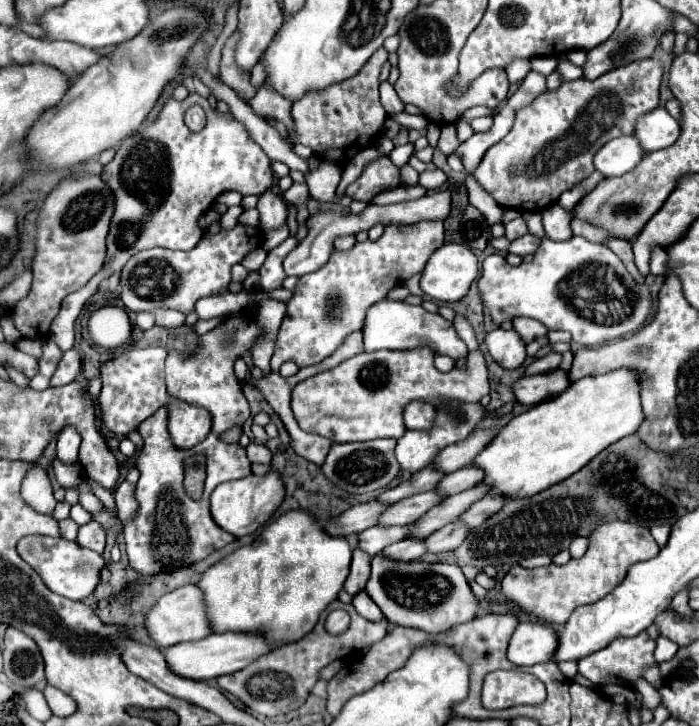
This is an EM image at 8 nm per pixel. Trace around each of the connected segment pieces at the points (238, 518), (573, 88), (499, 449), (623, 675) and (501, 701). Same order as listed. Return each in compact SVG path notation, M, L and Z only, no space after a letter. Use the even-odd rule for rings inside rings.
M270 470L266 476L250 474L248 478L240 478L240 480L216 486L216 490L210 494L210 514L212 514L212 520L222 530L240 538L264 526L270 520L270 516L278 510L282 500L284 500L284 482L278 476L278 472Z
M646 58L642 62L632 62L628 66L606 72L596 80L574 80L562 82L554 92L540 94L530 106L518 110L514 128L506 138L494 144L482 158L474 178L482 188L494 196L498 204L512 206L518 204L518 210L542 210L558 200L558 196L578 184L582 178L594 172L592 158L598 148L602 148L612 138L622 134L632 134L634 122L638 116L654 110L658 106L658 90L662 82L662 64L656 58Z
M618 368L602 376L586 376L556 398L544 400L508 422L472 466L486 472L484 482L490 486L490 494L530 498L576 474L610 444L636 434L642 422L636 370Z
M642 632L634 638L618 638L610 646L598 650L596 654L588 654L586 658L580 658L578 672L596 686L608 682L620 686L632 686L632 682L642 676L642 670L654 662L654 648L656 648L656 640L652 640L648 632Z
M496 670L484 678L484 708L498 710L518 704L536 704L544 702L544 698L544 684L532 674L524 674L520 670Z

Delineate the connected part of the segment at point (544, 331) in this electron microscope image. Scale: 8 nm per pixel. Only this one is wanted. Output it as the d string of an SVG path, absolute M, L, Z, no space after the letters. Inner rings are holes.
M514 318L514 330L518 332L518 336L522 338L524 344L530 344L536 338L544 338L548 336L548 328L542 326L538 320L528 320L528 318Z

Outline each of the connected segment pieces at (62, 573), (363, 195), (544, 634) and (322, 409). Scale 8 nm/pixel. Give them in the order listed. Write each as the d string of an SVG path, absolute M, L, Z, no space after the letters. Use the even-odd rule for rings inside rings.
M28 536L22 538L18 544L18 554L40 574L44 584L70 600L84 600L100 582L100 570L106 568L106 560L92 550L78 546L76 542L68 542L62 538L42 538L42 536Z
M388 156L376 158L364 166L362 176L348 188L348 196L354 200L370 202L384 188L400 186L400 170L392 164Z
M520 622L512 634L508 656L516 666L534 666L540 662L552 662L558 648L558 634L544 622Z
M428 346L414 350L376 350L356 354L328 372L302 380L292 390L292 410L302 430L316 432L332 442L400 438L406 432L402 410L408 402L422 400L434 406L440 406L442 398L478 402L488 390L488 370L480 350L472 352L472 370L454 368L450 374L436 370L434 352Z

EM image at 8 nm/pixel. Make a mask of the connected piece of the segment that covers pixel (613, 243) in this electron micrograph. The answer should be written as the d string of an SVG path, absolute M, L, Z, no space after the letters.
M612 238L612 240L606 240L604 242L622 262L624 262L624 266L628 268L628 272L640 282L640 272L638 272L638 268L636 268L636 264L634 264L634 256L632 256L632 244L630 242L626 242L626 240L618 240L618 238Z

